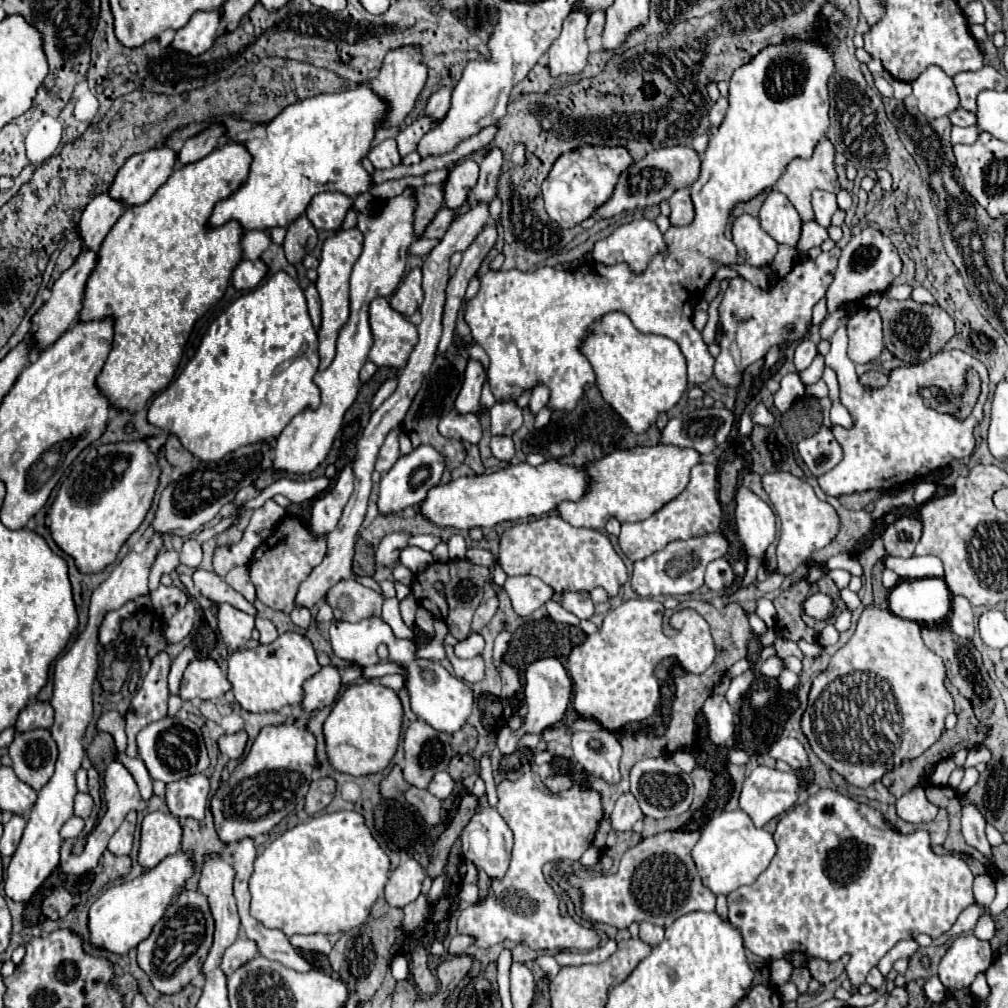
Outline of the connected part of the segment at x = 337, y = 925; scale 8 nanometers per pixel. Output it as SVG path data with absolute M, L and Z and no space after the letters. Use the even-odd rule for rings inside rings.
M340 810L312 816L310 820L278 836L262 854L258 854L254 862L254 874L250 878L252 916L264 926L282 930L286 936L346 932L362 926L368 920L372 904L384 892L388 872L390 858L368 830L362 814L354 810Z

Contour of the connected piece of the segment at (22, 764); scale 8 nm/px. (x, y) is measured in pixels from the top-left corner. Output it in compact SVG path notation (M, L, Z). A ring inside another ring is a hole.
M30 730L14 736L14 742L10 744L10 758L16 776L36 792L52 778L56 756L56 742L48 730Z

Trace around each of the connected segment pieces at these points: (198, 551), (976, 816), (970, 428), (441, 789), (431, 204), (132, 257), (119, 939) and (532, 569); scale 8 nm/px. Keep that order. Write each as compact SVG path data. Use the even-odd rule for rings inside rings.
M186 540L184 546L182 546L182 552L180 552L180 562L186 564L186 566L192 566L196 568L202 560L202 548L196 540Z
M966 800L962 804L962 834L970 846L974 846L978 852L986 854L988 860L992 860L990 844L988 844L986 834L984 834L984 826L986 826L986 820L980 814L980 810L972 802Z
M842 324L832 336L831 347L828 354L826 354L826 366L836 372L836 378L838 378L838 384L840 384L840 400L848 408L848 412L852 414L854 428L850 428L850 430L844 430L840 426L832 428L834 436L838 438L838 442L844 448L844 458L834 470L830 470L830 472L826 472L826 474L822 474L818 478L820 488L828 496L854 494L854 492L864 492L864 490L874 490L874 488L890 490L890 488L894 488L898 484L906 484L906 482L910 482L910 480L914 480L918 476L928 474L930 470L946 466L946 464L950 464L956 458L966 458L966 456L970 456L974 452L974 426L982 420L982 406L984 406L984 402L988 398L988 374L986 374L986 366L982 366L982 362L978 362L976 358L972 358L970 354L966 354L962 350L938 352L936 356L932 356L924 364L892 370L890 380L888 380L888 384L884 388L880 388L880 390L866 390L858 382L859 378L854 372L853 362L848 357L847 349L848 334L846 325ZM968 368L974 368L980 374L982 392L978 396L974 412L966 420L956 420L950 414L938 414L936 410L924 406L922 396L920 396L920 388L936 386L944 394L958 396L964 390L964 374L966 374Z
M438 772L434 776L434 782L430 782L430 792L440 798L440 800L446 800L450 794L452 794L452 788L454 788L454 780L450 778L448 772Z
M440 182L440 184L434 184L434 186L414 188L414 198L418 202L418 206L414 210L414 236L416 238L422 238L424 230L428 228L428 224L432 222L436 212L442 208L444 186L446 186L446 182Z
M226 140L224 144L216 146L208 156L204 156L202 160L198 162L192 162L192 164L178 164L176 170L172 172L172 176L156 190L156 194L144 202L144 204L138 204L138 206L128 206L126 212L122 214L122 218L114 224L114 230L110 230L110 234L104 238L102 242L102 248L98 252L98 266L94 268L94 274L88 278L88 284L86 284L86 298L84 298L84 308L80 312L80 320L98 320L98 318L106 318L106 316L112 316L114 318L114 344L112 344L112 350L108 354L108 360L102 368L102 374L98 376L98 386L100 390L110 398L110 402L122 410L128 410L128 412L138 412L142 410L148 400L156 394L160 394L168 384L170 380L174 378L176 374L176 368L180 364L180 358L182 358L182 348L186 346L188 338L190 338L190 332L196 324L196 320L206 312L210 310L226 292L228 288L228 282L230 282L230 274L234 270L234 266L242 260L242 240L244 240L244 230L242 226L232 220L232 222L226 222L224 226L216 226L216 228L210 228L208 226L208 220L212 216L212 210L216 206L216 202L220 200L226 200L230 198L248 178L248 170L250 170L250 164L252 164L252 156L250 152L246 150L246 146L242 142L232 142L232 140Z
M176 852L166 856L156 868L140 874L138 878L108 888L92 906L90 906L90 932L92 944L106 948L116 954L126 954L136 948L144 938L150 936L154 924L170 908L176 894L184 890L186 880L194 874L194 862L190 852Z
M554 514L508 528L500 542L498 560L508 576L530 574L550 584L556 590L554 600L560 600L564 592L588 592L596 586L602 586L610 596L616 596L618 588L628 580L626 566L606 534L590 528L574 528Z

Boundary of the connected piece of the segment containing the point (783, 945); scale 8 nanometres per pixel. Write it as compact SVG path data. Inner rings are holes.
M824 788L814 796L806 805L796 806L780 818L773 833L778 846L774 860L754 884L740 886L728 894L728 920L742 930L744 946L764 960L778 960L790 952L806 952L806 956L834 962L844 954L850 954L848 978L858 990L858 986L864 984L866 974L896 942L904 940L906 934L916 938L924 932L938 938L948 932L960 912L974 904L974 878L968 864L958 854L934 854L926 830L902 834L888 824L880 810L846 798L830 788Z

